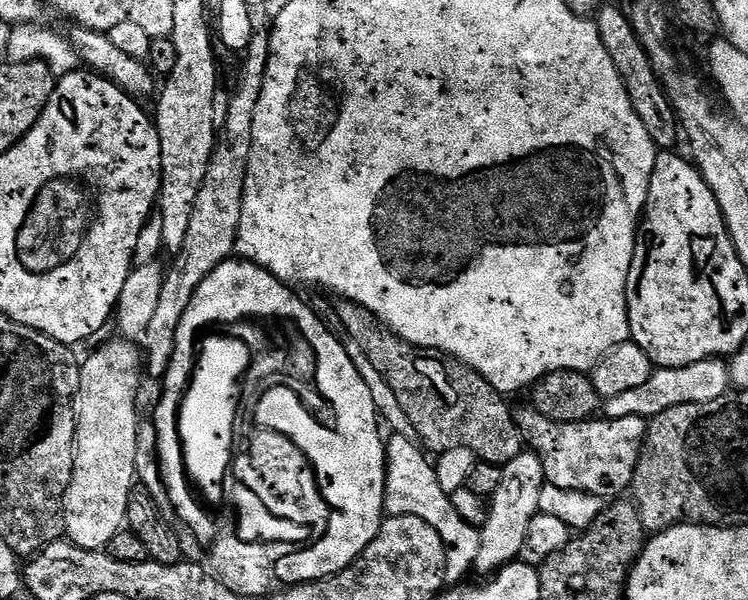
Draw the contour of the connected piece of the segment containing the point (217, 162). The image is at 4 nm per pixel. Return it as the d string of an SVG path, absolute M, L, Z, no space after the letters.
M258 30L250 38L248 51L243 53L244 65L240 68L240 81L237 82L236 89L228 100L228 109L225 112L223 109L222 131L216 141L216 148L212 151L202 190L198 190L198 202L194 202L194 214L190 216L190 230L186 230L186 242L182 242L182 250L175 253L173 260L176 261L173 262L172 269L170 267L167 269L154 319L150 321L150 326L142 337L147 371L149 368L156 376L162 375L167 370L172 355L178 351L176 343L178 326L182 322L182 314L186 314L190 302L196 297L198 286L202 286L202 282L206 282L209 274L236 252L236 241L240 239L248 159L252 153L254 110L262 94L270 54L268 37L267 31Z

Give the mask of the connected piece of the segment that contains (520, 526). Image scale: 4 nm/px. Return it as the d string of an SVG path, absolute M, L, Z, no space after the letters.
M525 450L518 454L510 463L502 467L502 482L498 490L490 497L488 517L480 529L480 549L476 559L475 571L495 574L500 569L513 563L521 551L525 551L528 542L530 522L540 513L540 499L545 486L542 462L536 453Z

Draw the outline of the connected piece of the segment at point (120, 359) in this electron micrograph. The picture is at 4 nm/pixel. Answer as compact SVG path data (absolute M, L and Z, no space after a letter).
M115 338L109 344L104 344L92 357L83 361L80 369L80 395L76 397L76 469L72 475L72 481L68 487L68 496L64 499L64 530L67 539L80 548L85 548L91 552L98 552L107 549L111 540L119 532L125 531L126 521L128 519L128 503L130 494L134 485L137 483L136 478L136 447L138 446L138 430L142 423L140 412L136 409L136 403L140 400L140 368L142 372L142 352L133 341L123 338Z

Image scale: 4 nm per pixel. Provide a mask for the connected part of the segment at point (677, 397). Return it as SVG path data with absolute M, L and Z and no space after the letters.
M723 359L703 360L681 368L656 368L649 381L635 390L626 390L623 394L609 396L603 401L602 412L609 420L618 418L634 418L643 416L651 418L662 414L662 410L670 410L683 404L698 402L714 402L714 398L722 398L730 391L732 384L729 365Z

